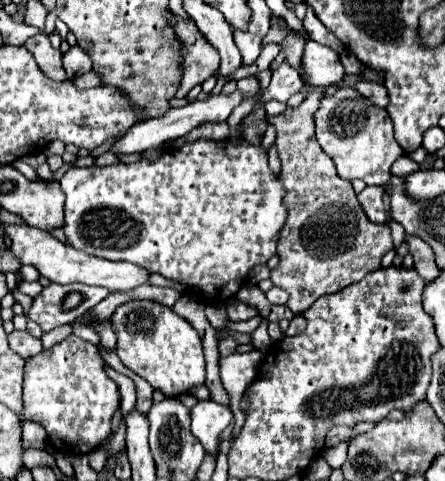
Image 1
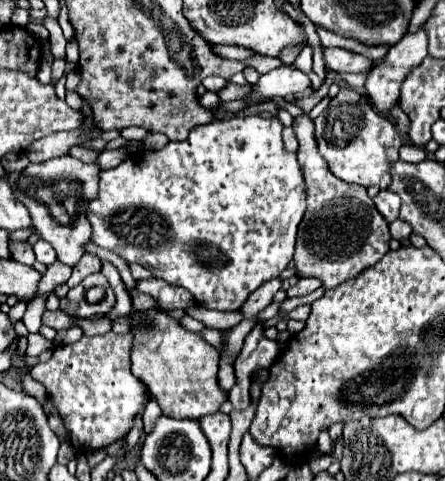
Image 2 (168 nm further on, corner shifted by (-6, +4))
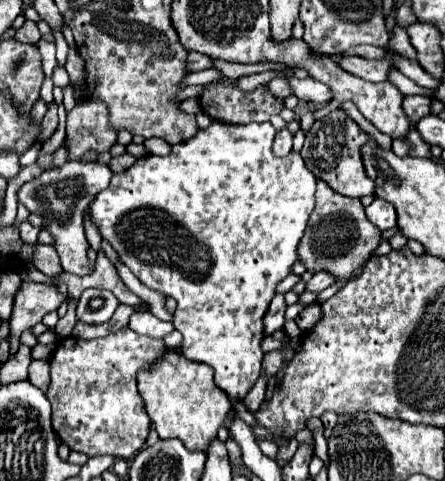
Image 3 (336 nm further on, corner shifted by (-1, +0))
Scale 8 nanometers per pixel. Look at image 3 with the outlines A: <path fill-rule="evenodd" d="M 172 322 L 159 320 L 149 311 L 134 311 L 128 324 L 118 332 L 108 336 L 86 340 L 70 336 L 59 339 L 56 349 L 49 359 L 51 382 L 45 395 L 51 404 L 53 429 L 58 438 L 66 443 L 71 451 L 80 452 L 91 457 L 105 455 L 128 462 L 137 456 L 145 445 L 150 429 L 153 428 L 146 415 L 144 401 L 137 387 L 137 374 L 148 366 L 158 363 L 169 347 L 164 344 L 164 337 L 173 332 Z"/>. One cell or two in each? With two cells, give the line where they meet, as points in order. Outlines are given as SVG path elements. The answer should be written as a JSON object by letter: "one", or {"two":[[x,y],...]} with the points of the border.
{"A":{"two":[[126,325],[137,333],[162,339]]}}

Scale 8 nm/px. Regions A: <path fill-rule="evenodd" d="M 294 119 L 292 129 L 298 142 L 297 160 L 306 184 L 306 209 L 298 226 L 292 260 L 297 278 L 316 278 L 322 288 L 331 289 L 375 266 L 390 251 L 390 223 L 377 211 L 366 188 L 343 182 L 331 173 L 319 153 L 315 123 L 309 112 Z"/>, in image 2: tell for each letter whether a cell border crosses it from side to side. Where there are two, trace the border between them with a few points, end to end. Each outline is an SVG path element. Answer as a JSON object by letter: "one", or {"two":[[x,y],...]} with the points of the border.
{"A":"one"}

